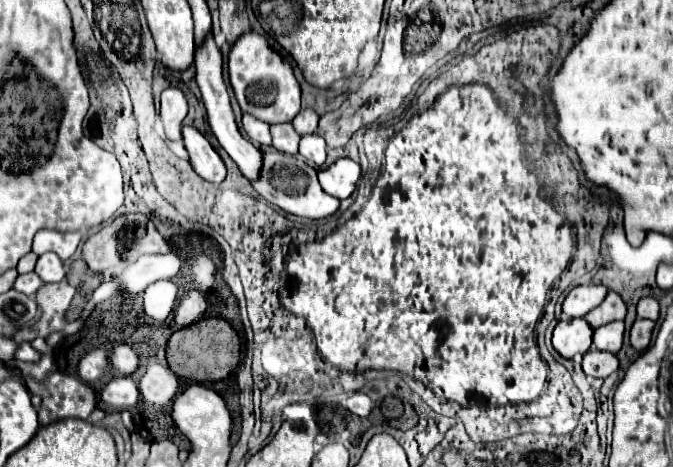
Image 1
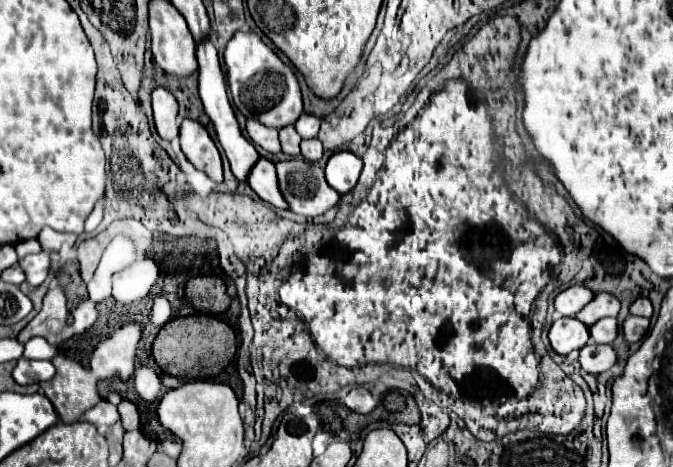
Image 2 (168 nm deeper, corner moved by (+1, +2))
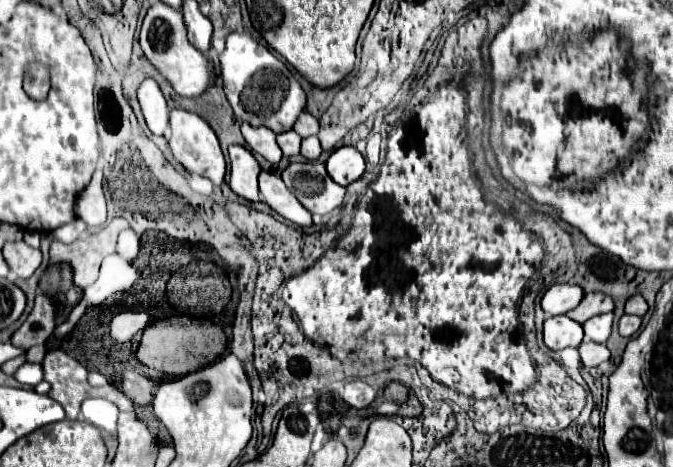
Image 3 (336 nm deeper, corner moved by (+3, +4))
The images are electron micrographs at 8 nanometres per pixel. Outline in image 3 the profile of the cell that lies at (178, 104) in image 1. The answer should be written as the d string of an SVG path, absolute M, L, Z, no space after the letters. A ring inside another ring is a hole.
M145 79L137 91L137 97L151 133L163 135L169 129L169 107L159 85L153 79Z

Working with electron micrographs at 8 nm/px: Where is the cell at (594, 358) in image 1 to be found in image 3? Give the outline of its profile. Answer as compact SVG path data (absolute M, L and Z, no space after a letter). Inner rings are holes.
M583 341L579 345L579 353L581 353L581 363L585 367L599 367L601 363L609 361L609 349L593 341Z

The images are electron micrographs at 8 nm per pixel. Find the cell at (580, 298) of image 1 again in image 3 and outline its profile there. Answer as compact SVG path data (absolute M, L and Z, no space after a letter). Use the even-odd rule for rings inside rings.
M573 283L551 285L541 299L541 307L549 317L563 315L563 313L571 311L575 305L579 305L583 295L585 295L585 291Z

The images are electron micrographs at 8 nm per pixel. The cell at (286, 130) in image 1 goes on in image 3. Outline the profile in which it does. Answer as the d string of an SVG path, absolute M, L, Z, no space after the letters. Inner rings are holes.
M291 129L285 133L277 135L277 143L283 151L283 155L299 155L299 145L301 145L301 137Z

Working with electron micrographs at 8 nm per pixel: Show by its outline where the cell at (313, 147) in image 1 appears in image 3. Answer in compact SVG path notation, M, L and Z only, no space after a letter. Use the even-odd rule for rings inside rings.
M305 137L303 143L301 143L301 155L315 161L319 155L321 155L321 145L319 145L319 139L317 137Z

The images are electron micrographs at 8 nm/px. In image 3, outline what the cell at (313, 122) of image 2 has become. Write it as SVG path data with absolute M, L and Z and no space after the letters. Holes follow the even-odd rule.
M303 111L303 113L299 115L299 119L295 121L293 129L295 129L295 131L301 135L301 137L317 135L317 133L319 133L319 121L317 121L317 117L313 117L311 113Z

